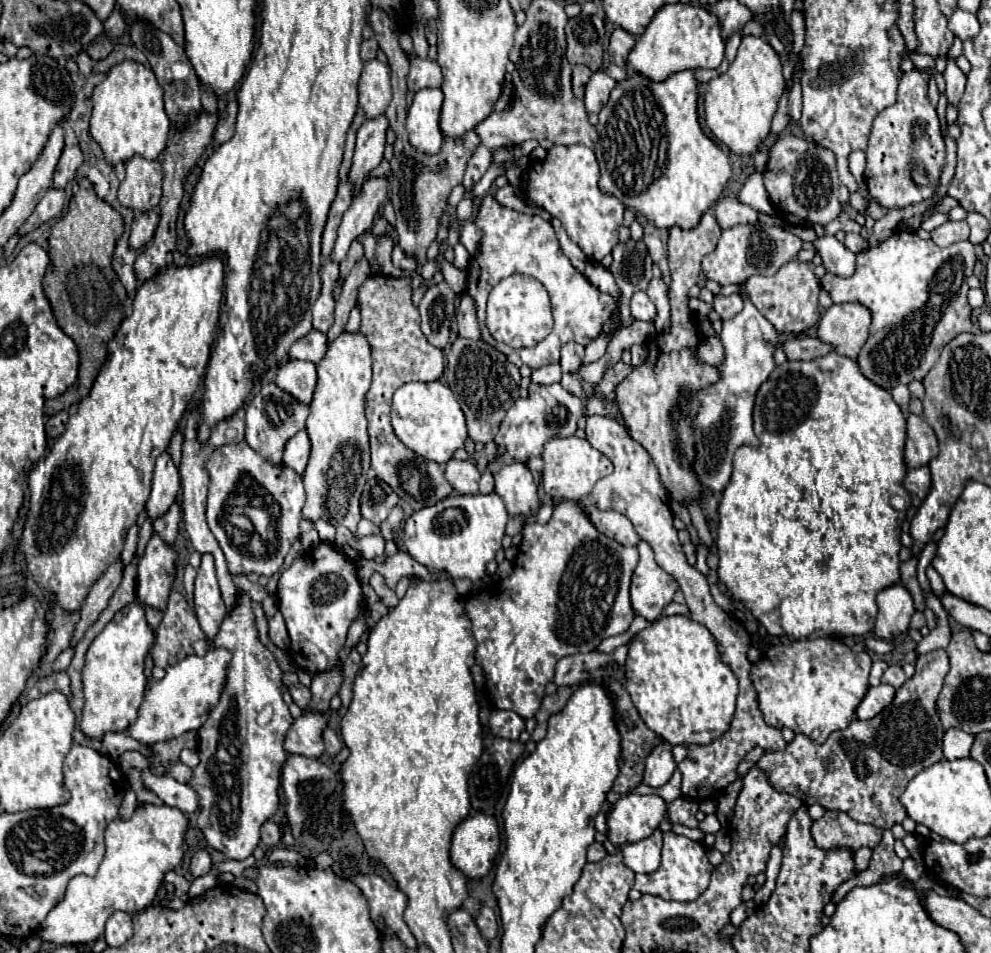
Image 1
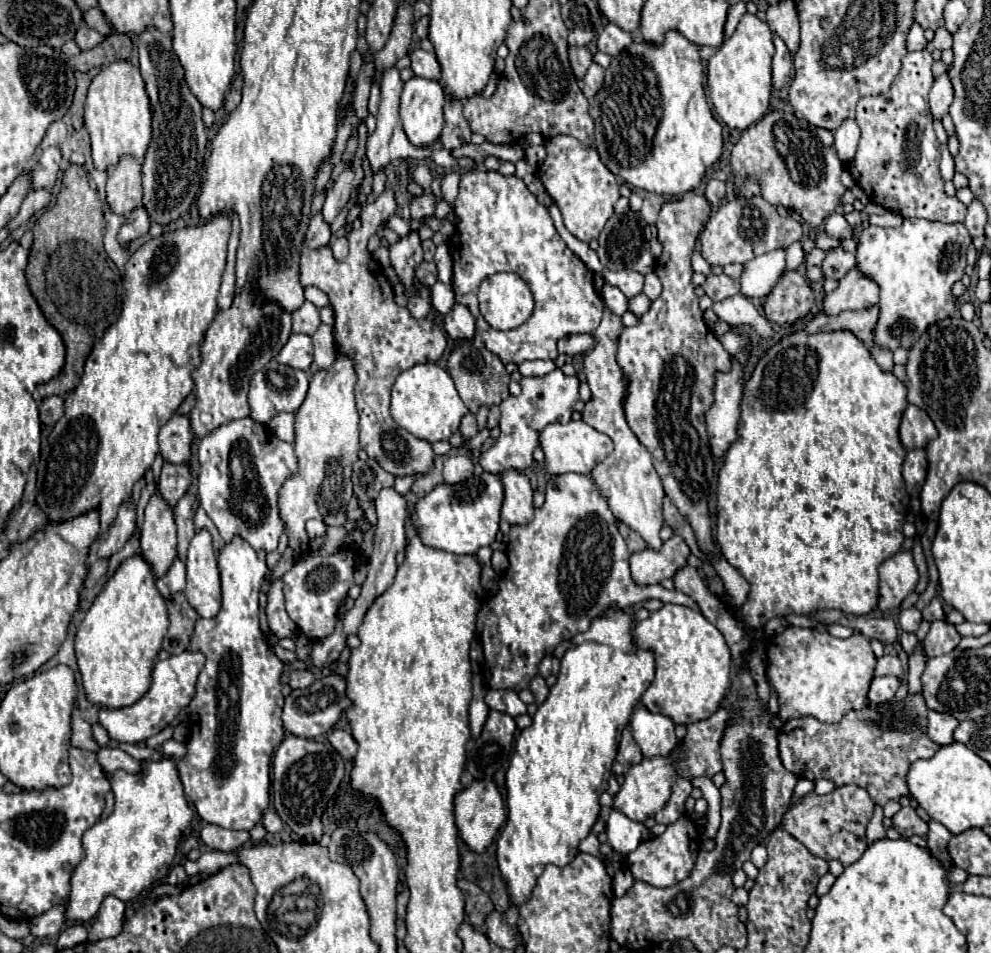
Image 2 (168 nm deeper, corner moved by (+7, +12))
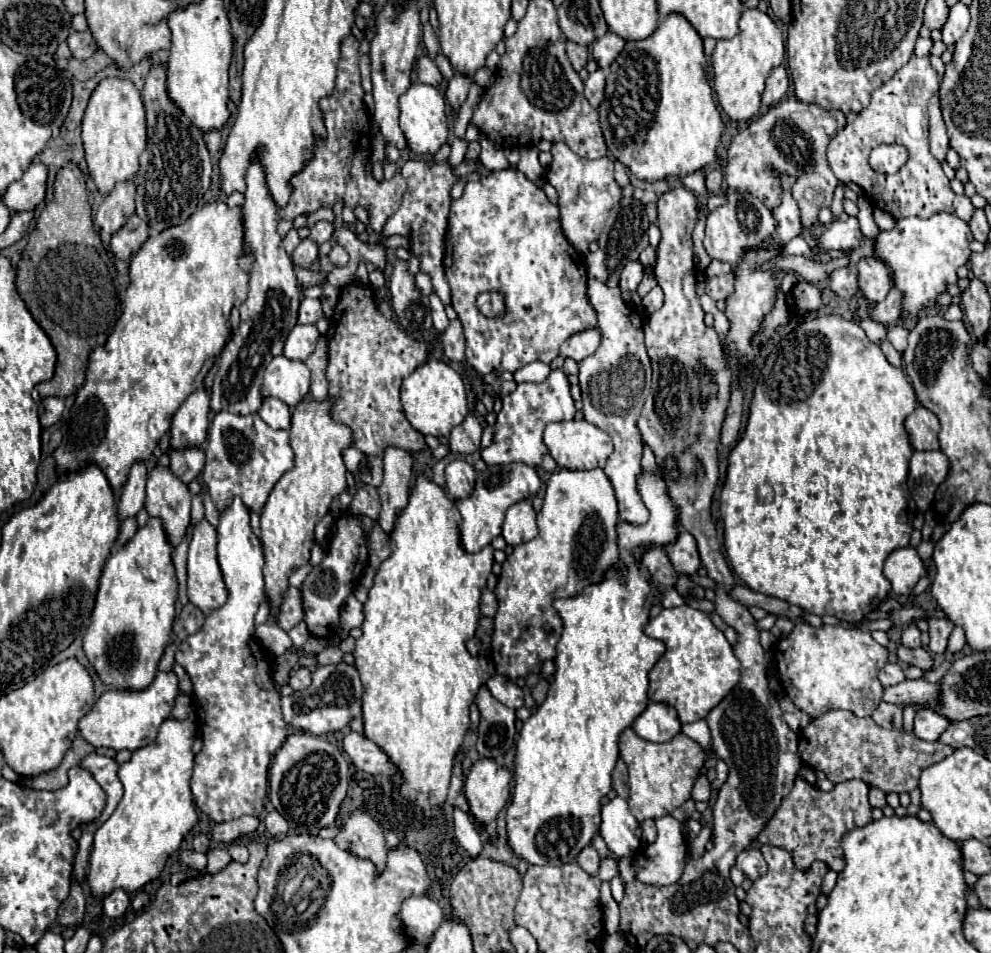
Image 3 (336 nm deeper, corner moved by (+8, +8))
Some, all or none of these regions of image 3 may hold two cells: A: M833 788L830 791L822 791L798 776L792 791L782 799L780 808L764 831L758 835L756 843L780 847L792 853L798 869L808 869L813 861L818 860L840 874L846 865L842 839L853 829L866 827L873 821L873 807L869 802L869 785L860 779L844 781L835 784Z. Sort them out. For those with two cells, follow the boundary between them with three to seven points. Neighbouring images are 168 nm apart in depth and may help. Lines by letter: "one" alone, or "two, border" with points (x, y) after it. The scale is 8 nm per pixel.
A: one

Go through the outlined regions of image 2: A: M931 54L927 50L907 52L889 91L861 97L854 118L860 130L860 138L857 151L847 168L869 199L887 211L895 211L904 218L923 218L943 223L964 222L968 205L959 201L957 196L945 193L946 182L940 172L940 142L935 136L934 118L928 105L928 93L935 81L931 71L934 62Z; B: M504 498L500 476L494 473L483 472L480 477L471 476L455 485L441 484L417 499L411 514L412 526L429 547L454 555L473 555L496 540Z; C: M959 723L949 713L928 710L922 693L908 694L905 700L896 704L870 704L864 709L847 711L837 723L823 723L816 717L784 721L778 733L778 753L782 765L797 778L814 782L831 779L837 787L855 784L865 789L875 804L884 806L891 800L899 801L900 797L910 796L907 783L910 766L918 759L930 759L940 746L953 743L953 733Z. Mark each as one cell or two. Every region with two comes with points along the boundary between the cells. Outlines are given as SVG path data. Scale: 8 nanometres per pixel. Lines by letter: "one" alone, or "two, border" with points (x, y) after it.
A: one
B: one
C: two, border (928, 710), (926, 714), (926, 734), (935, 743), (940, 745)

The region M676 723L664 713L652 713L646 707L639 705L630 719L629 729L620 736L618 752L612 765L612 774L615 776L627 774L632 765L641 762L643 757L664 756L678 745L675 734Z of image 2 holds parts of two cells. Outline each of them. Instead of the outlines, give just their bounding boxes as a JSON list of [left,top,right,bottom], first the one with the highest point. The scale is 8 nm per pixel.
[[629,705,678,757],[612,729,643,776]]

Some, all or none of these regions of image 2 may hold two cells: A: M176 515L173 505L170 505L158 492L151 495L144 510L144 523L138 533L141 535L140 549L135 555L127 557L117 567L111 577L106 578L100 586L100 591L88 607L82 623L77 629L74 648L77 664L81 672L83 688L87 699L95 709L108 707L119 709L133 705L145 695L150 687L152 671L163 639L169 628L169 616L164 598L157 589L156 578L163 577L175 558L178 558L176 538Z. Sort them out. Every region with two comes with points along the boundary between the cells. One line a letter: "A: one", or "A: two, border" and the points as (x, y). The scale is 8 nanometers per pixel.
A: two, border (137, 552), (150, 565), (155, 578)

